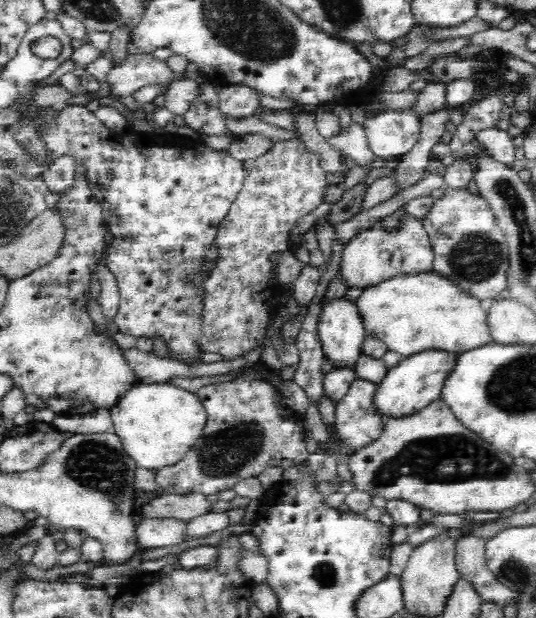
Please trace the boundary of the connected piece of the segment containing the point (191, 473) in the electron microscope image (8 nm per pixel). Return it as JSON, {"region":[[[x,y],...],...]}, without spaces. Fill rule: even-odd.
{"region":[[[249,371],[247,374],[221,381],[221,383],[209,383],[197,389],[197,396],[204,401],[207,408],[207,423],[201,437],[193,444],[193,447],[173,465],[159,469],[156,473],[156,485],[164,492],[197,492],[204,496],[213,495],[221,490],[232,489],[238,481],[249,477],[257,477],[265,469],[271,467],[297,466],[308,459],[307,441],[313,437],[311,425],[305,422],[304,413],[287,405],[282,393],[277,389],[277,384],[265,377],[263,371]]]}

